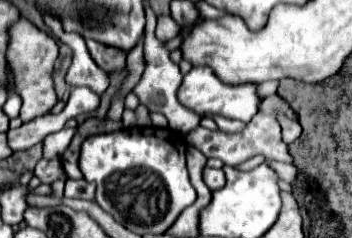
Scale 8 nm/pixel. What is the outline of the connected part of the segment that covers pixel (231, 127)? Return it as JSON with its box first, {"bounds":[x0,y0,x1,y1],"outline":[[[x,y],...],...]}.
{"bounds":[213,115,244,133],"outline":[[[214,115],[213,119],[218,129],[224,131],[224,133],[238,133],[238,131],[244,129],[244,123],[242,121],[230,121],[230,119],[224,119],[220,115]]]}

